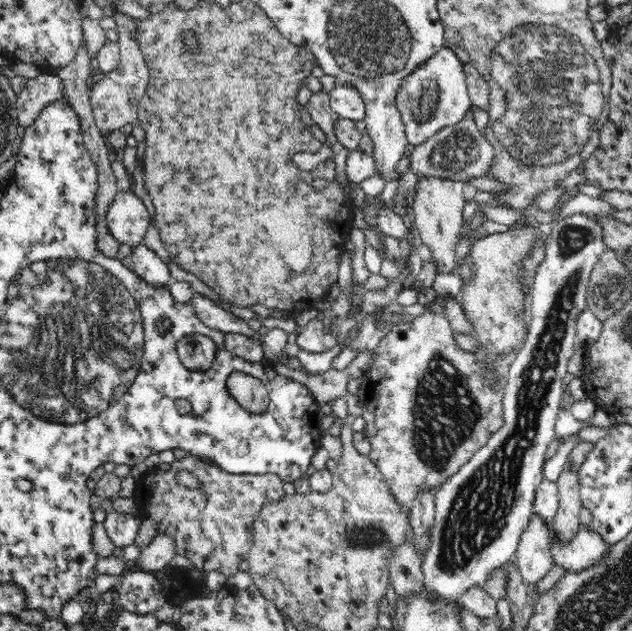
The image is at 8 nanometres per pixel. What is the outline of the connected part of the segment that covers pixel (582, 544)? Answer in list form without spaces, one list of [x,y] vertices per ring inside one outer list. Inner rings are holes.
[[[581,527],[569,546],[562,546],[554,538],[552,548],[554,564],[563,566],[568,572],[579,573],[598,564],[607,555],[610,546],[603,541],[599,533]]]

